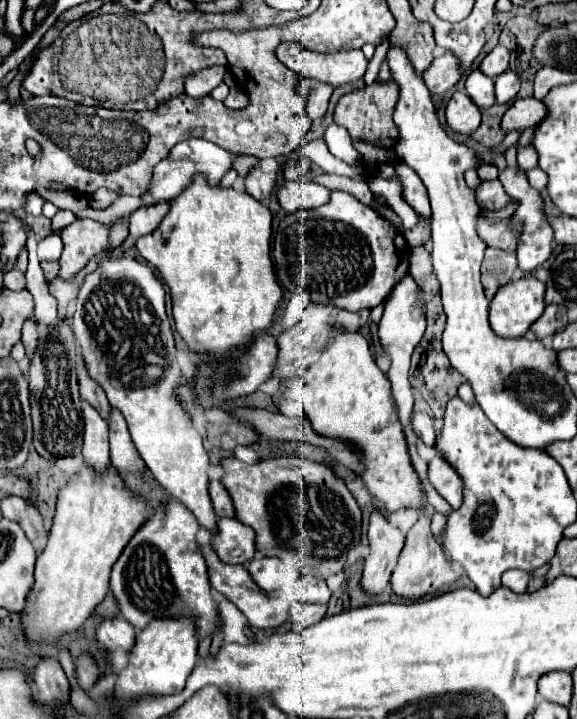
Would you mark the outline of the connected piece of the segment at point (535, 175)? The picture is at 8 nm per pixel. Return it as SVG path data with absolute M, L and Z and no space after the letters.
M540 167L530 169L530 171L526 171L526 173L528 173L528 181L530 181L530 185L532 185L534 189L542 191L542 189L546 187L546 183L548 183L548 175L546 175Z

